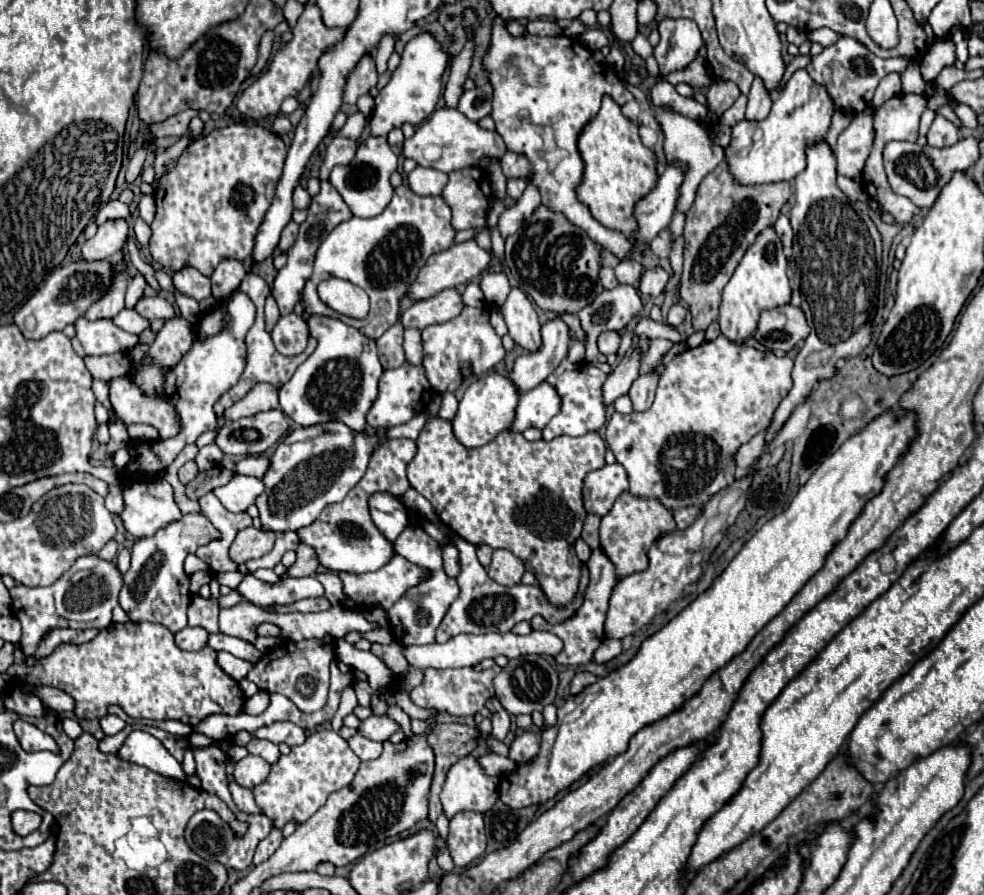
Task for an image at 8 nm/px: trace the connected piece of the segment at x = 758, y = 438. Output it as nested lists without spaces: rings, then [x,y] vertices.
[[[766,430],[760,432],[760,434],[756,434],[748,444],[740,446],[740,450],[736,452],[736,464],[738,464],[740,468],[750,466],[754,460],[758,460],[758,458],[766,452],[766,446],[768,446],[768,444],[766,444],[764,436],[766,436]]]

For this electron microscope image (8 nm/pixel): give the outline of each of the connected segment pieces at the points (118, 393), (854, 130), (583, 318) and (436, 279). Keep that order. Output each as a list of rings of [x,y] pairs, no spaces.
[[[120,376],[108,382],[110,402],[116,414],[128,422],[150,424],[154,426],[162,438],[170,438],[178,432],[176,412],[168,402],[160,396],[150,396],[140,390],[140,386],[130,376]]]
[[[866,108],[862,114],[856,114],[850,126],[838,136],[838,174],[856,178],[862,174],[862,166],[870,156],[874,146],[874,108]]]
[[[620,284],[614,290],[604,290],[590,306],[578,312],[582,328],[588,334],[588,344],[596,344],[598,334],[604,330],[622,330],[640,308],[642,300],[634,286]]]
[[[476,238],[472,240],[466,240],[462,244],[452,244],[448,250],[444,252],[438,252],[434,256],[428,258],[426,266],[420,270],[418,274],[418,280],[410,286],[410,292],[408,296],[412,300],[424,300],[424,298],[430,298],[430,296],[436,296],[438,292],[446,290],[446,288],[456,288],[460,284],[466,284],[470,282],[472,278],[480,276],[488,266],[490,266],[490,260],[492,260],[492,254],[490,250],[484,250],[478,246]]]

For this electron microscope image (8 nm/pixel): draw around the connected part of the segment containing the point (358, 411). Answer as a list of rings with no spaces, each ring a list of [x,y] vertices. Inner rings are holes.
[[[326,316],[308,318],[310,336],[318,340],[316,350],[304,364],[298,366],[290,382],[280,390],[280,408],[300,426],[312,426],[328,420],[340,420],[352,430],[364,430],[366,412],[376,400],[378,376],[382,374],[382,364],[376,354],[376,344],[360,334],[356,328],[332,320]]]

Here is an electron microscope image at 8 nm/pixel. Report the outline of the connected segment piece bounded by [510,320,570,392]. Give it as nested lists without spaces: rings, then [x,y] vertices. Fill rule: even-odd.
[[[548,320],[542,326],[544,346],[538,352],[516,358],[510,380],[518,386],[518,392],[528,392],[542,384],[546,376],[566,358],[570,346],[568,326],[560,320]]]

